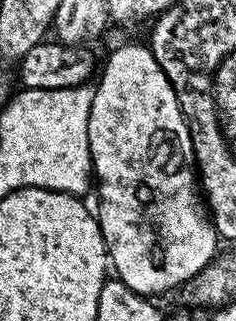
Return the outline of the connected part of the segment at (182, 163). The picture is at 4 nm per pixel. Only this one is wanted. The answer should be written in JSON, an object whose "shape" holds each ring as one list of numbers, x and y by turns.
{"shape":[[142,43,116,49,89,103,88,142,96,192,98,190,102,199,96,207,96,215,113,275,122,280,124,286,147,298,157,297,157,292,166,292,169,288,181,289,214,259,220,237,200,191,186,119,164,70,160,70,149,47]]}

